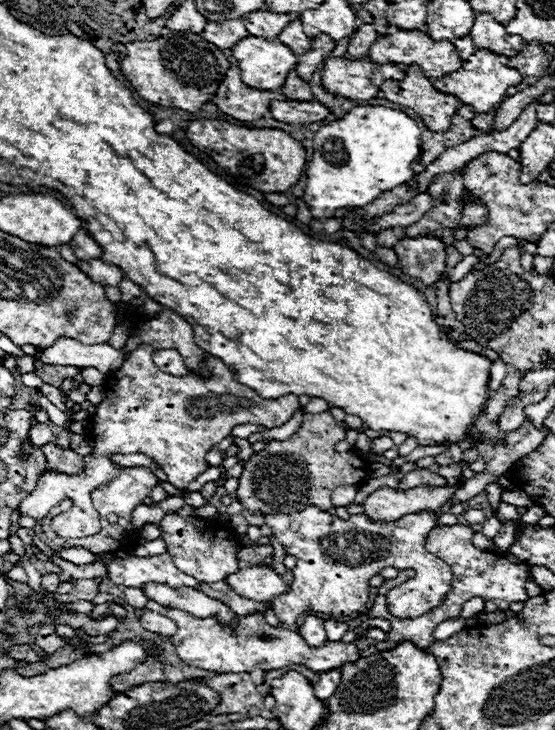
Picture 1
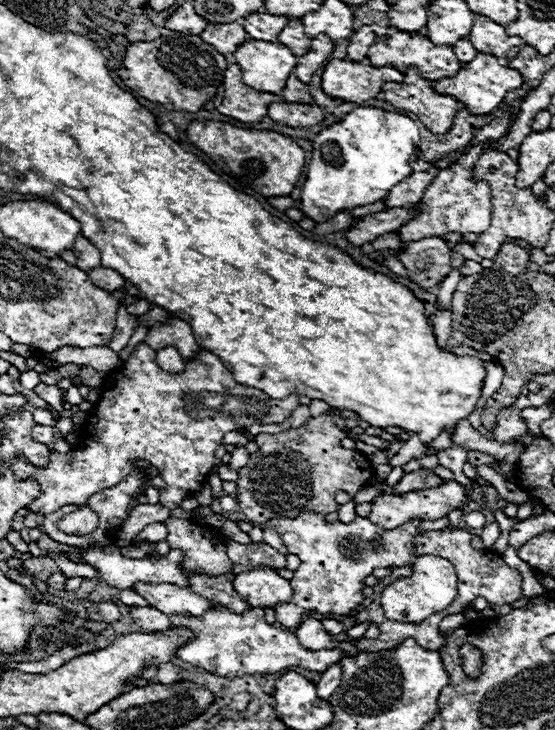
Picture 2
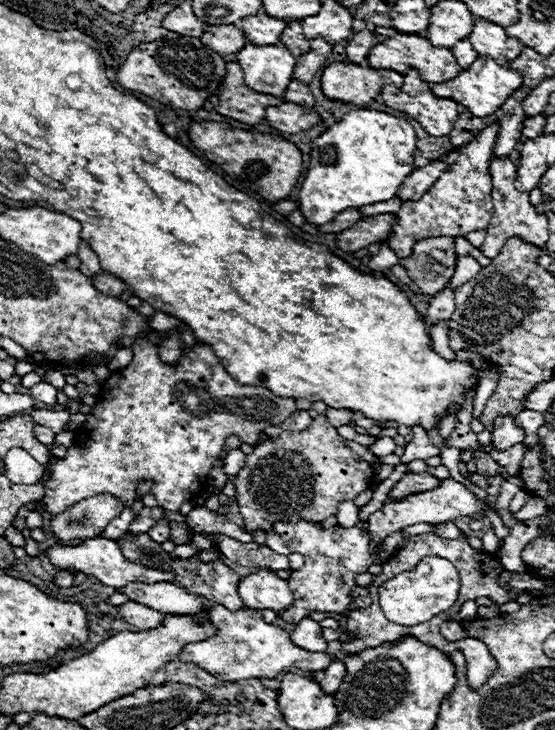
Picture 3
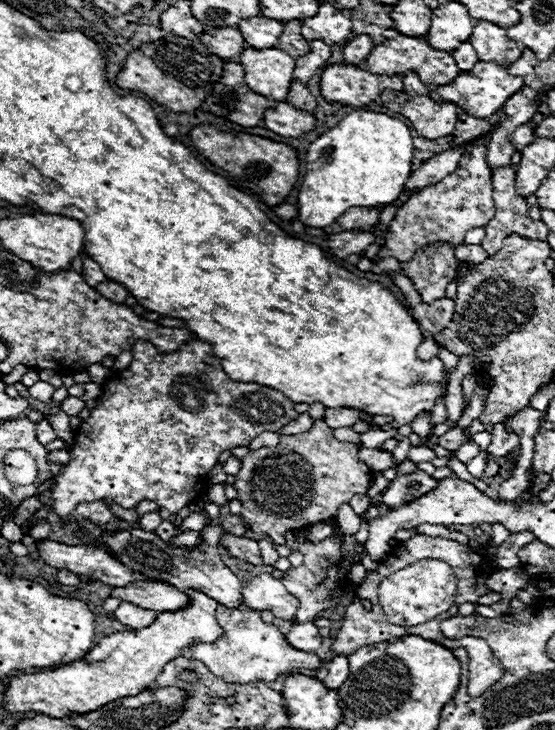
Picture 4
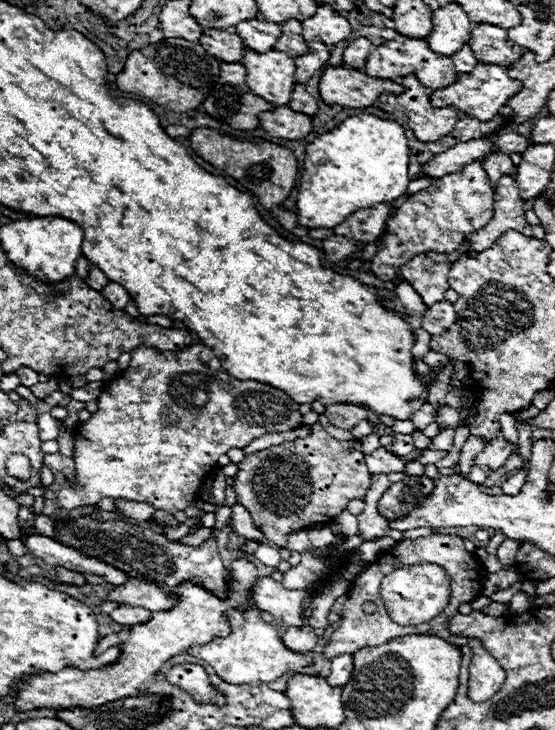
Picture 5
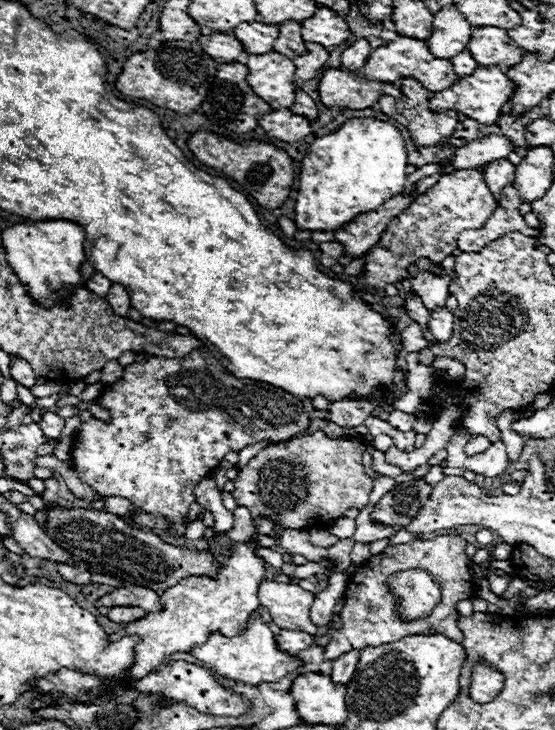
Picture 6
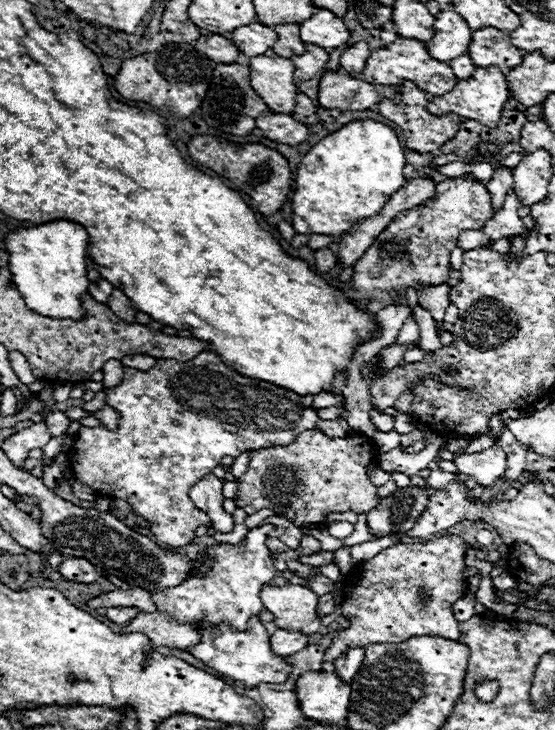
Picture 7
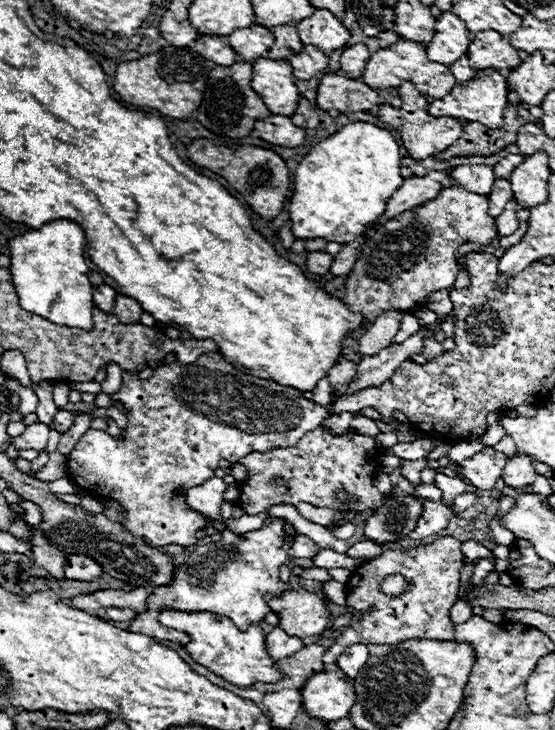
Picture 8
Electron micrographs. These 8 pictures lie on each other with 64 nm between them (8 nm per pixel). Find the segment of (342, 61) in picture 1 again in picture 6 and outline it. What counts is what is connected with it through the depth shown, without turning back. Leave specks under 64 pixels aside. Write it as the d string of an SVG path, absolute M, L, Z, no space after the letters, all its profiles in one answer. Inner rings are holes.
M328 68L320 78L320 100L324 106L332 108L350 108L350 110L364 110L372 108L380 96L390 94L400 98L402 92L398 86L388 82L374 82L368 78L360 78L354 72Z

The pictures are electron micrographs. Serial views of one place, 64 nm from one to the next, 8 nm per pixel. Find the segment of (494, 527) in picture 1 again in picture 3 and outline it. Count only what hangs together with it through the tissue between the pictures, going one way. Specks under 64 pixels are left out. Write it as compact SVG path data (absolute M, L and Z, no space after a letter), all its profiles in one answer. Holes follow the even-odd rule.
M490 528L488 532L484 532L482 536L482 550L488 550L488 554L496 554L496 546L498 546L498 536L494 534L494 530Z

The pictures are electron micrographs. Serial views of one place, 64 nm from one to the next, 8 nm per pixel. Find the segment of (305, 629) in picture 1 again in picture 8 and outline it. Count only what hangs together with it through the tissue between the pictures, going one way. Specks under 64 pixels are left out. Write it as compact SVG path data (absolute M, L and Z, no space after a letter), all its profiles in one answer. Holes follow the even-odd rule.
M274 628L266 634L266 650L272 656L272 660L282 660L284 656L292 656L304 648L302 640L298 636L288 636L282 628Z

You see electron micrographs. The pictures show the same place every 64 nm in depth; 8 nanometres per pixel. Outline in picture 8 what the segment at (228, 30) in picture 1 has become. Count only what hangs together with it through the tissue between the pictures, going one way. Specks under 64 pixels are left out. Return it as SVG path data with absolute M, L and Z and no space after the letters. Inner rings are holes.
M198 36L194 42L194 52L204 56L206 60L212 60L218 66L230 66L236 62L236 52L228 44L224 36Z

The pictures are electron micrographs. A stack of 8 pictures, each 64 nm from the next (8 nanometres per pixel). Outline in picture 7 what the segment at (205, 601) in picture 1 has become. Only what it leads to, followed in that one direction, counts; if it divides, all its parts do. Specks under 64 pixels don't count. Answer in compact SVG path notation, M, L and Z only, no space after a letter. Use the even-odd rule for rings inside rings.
M144 588L130 590L114 590L100 594L98 598L88 602L90 608L110 608L110 606L132 606L140 608L140 612L156 612L156 604L152 602L152 594Z

